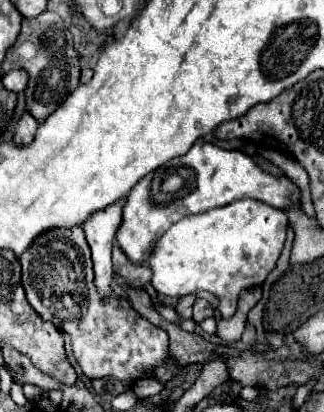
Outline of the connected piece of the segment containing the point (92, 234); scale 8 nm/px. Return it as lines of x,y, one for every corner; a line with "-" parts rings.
119,200
105,210
95,212
85,224
85,236
87,244
91,248
93,258
93,272
95,272
95,288
99,290
101,298
111,296
111,278
113,278
113,266
111,266
111,248
115,240
115,232
121,224
121,210
125,200

